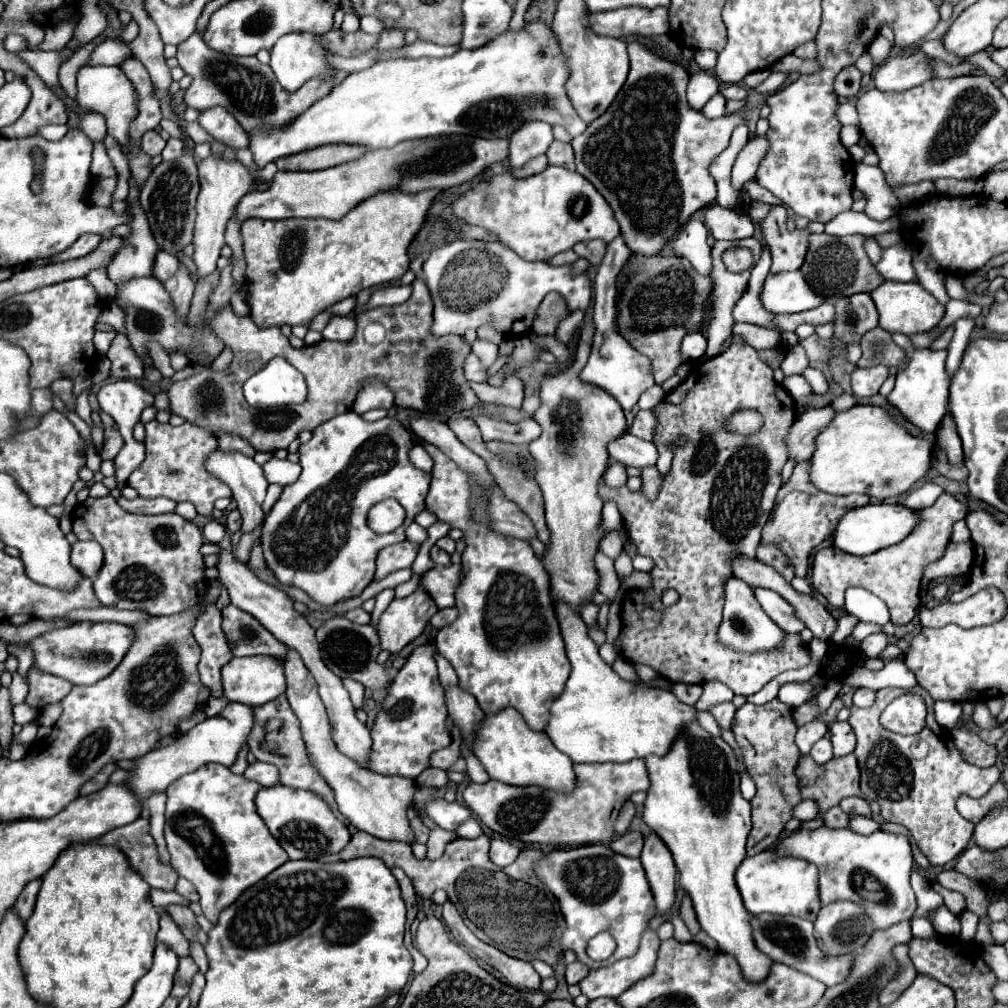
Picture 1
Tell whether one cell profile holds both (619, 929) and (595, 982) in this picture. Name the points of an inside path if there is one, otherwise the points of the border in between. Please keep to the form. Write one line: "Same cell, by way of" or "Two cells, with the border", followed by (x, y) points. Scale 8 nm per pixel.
Two cells, with the border (590, 969), (611, 966), (617, 960), (632, 956), (639, 947), (644, 929), (648, 927)

